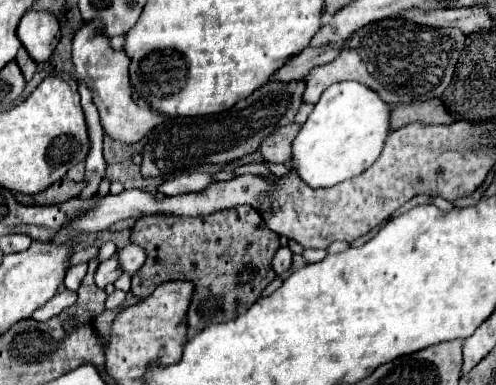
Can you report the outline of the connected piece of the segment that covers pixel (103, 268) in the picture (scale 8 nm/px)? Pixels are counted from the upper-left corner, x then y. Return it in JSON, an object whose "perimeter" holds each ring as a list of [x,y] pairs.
{"perimeter":[[[114,253],[110,259],[100,263],[100,267],[94,275],[94,281],[100,289],[104,289],[108,283],[114,283],[120,275],[122,275],[122,269],[120,269],[120,263],[118,263],[118,253]]]}

